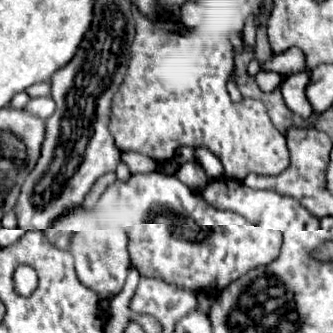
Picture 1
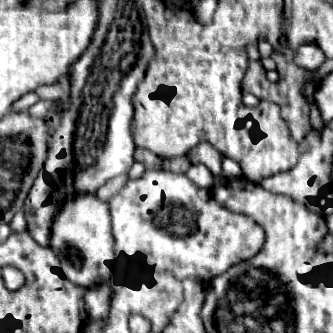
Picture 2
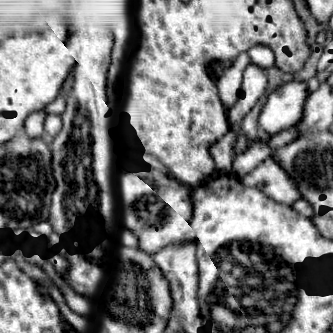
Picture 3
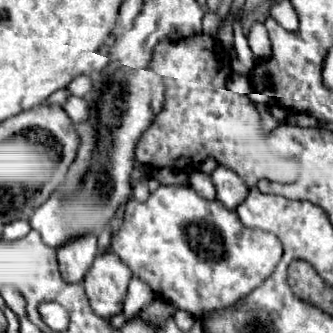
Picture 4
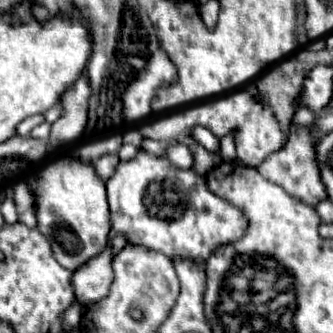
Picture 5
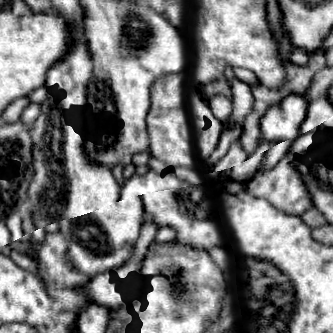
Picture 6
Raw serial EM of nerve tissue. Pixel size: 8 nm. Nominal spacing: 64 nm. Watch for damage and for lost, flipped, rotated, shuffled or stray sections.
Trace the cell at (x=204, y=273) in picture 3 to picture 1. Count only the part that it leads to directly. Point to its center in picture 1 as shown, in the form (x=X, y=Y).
(x=300, y=328)

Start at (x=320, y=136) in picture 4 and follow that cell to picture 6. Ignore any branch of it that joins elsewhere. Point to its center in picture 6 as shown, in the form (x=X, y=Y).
(x=282, y=186)

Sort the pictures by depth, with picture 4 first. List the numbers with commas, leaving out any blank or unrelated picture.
4, 1, 2, 5, 6, 3

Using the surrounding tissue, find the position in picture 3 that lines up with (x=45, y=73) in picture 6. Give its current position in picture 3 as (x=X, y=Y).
(x=70, y=83)

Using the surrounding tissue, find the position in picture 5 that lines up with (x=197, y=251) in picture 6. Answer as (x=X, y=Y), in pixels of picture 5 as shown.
(x=157, y=248)

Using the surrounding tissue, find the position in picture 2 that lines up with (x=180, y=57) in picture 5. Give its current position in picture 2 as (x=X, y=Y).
(x=175, y=46)

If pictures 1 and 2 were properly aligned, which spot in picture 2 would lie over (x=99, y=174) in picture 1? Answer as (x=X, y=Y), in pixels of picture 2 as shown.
(x=111, y=175)

